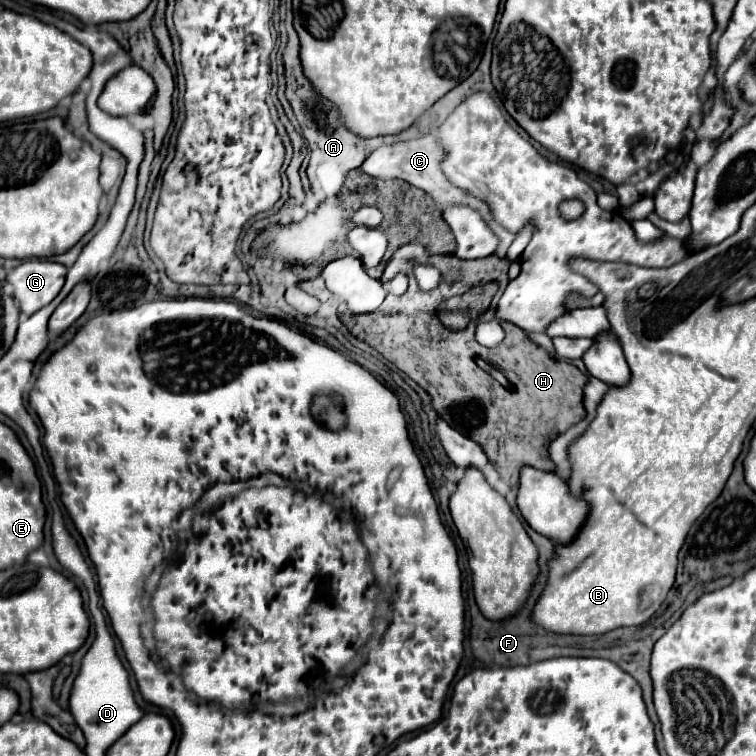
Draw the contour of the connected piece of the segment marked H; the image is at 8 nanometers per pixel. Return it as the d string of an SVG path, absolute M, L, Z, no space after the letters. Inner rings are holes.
M491 255L487 259L453 259L449 269L455 269L457 283L443 281L439 289L433 293L423 293L417 287L415 277L409 271L409 265L403 263L401 269L405 269L405 275L409 277L409 287L403 295L387 295L385 301L373 311L363 315L351 315L347 319L341 317L341 321L347 325L347 329L361 341L369 343L373 349L377 349L385 359L389 359L393 365L397 365L405 375L409 375L417 385L421 385L431 397L435 411L457 431L463 431L463 435L471 437L475 443L483 447L489 461L499 471L501 479L509 485L517 487L519 483L519 471L521 467L529 465L543 471L555 471L553 461L547 455L547 427L549 427L549 441L553 441L559 433L565 433L571 425L585 419L585 407L583 407L583 387L587 385L587 375L581 373L575 365L567 361L553 359L547 349L541 345L535 345L527 339L527 333L523 333L519 327L507 325L505 329L505 341L497 349L485 349L475 341L475 323L469 323L463 331L449 331L443 327L439 317L435 315L435 307L459 293L465 293L473 285L483 285L489 281L499 281L499 287L507 287L507 271L509 271L509 259L501 259L497 255ZM475 357L481 357L483 361L505 361L505 373L509 373L509 383L513 385L513 391L503 389L491 375L487 375L483 369L477 367Z

